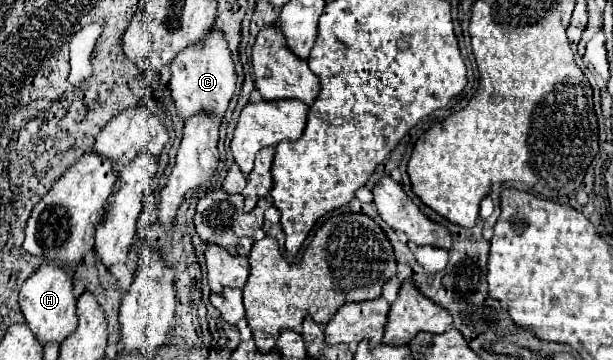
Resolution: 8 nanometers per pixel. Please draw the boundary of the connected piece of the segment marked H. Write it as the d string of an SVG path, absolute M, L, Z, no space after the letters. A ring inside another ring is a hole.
M40 266L20 288L20 308L42 344L62 344L76 330L76 298L72 294L72 280L58 266Z

